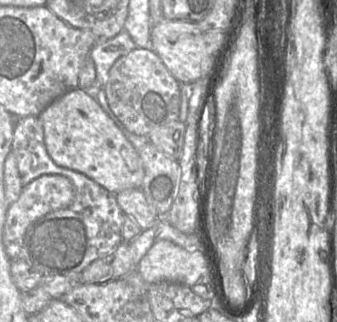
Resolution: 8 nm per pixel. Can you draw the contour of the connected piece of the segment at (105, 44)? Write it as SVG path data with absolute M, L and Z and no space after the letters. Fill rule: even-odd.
M125 29L110 39L98 39L90 51L90 57L96 68L94 85L104 88L115 61L136 48L137 45Z

